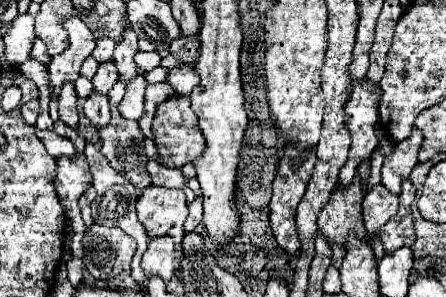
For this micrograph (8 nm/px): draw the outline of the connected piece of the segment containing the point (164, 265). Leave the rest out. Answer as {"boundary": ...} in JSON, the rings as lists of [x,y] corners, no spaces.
{"boundary":[[[153,237],[143,255],[141,267],[147,275],[161,275],[169,281],[175,273],[175,243],[171,237]]]}

